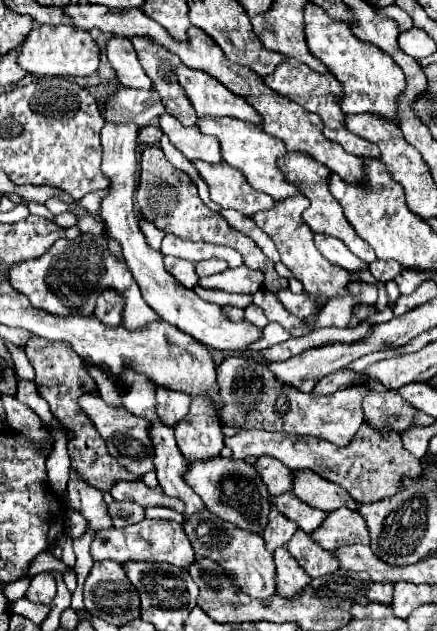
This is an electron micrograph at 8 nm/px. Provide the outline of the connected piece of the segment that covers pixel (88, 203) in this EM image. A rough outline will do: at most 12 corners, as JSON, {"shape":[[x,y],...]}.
{"shape":[[94,192],[78,200],[76,206],[84,208],[88,214],[100,218],[100,202],[108,192]]}

